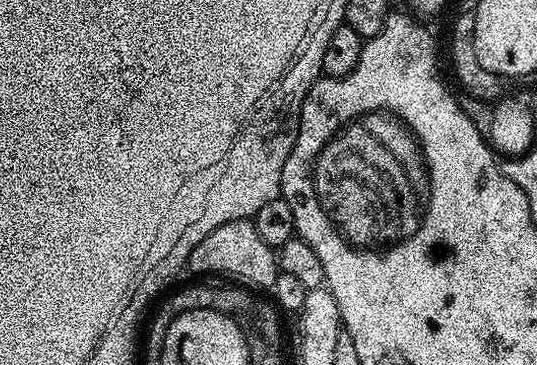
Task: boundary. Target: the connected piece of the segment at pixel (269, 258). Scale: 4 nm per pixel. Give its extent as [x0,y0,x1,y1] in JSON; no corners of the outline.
[188,219,280,291]

